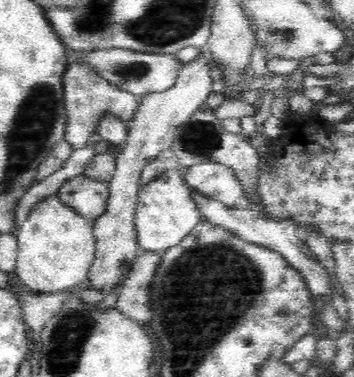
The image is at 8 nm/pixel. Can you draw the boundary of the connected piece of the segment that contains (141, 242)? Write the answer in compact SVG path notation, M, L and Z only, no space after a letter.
M172 167L158 179L142 185L137 201L134 218L137 244L150 253L163 253L166 249L180 245L190 235L190 231L204 220L193 192L178 167Z

